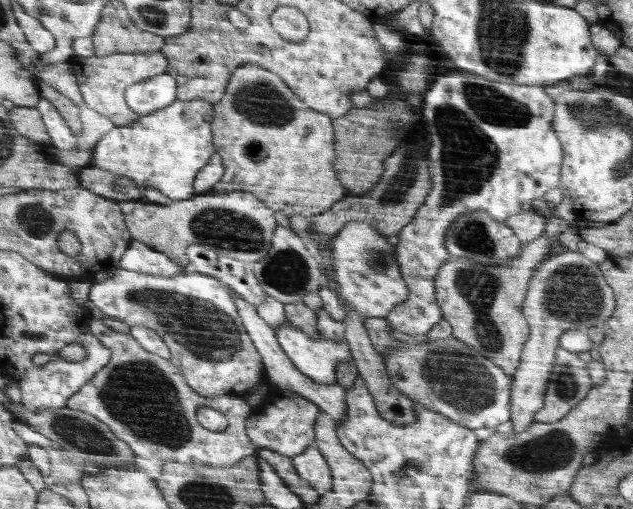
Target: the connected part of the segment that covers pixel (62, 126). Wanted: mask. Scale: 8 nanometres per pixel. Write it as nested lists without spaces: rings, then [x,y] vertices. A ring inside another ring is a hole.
[[[42,97],[37,108],[42,112],[48,132],[52,137],[52,145],[60,150],[73,152],[79,148],[79,140],[73,132],[69,121],[48,98]]]

